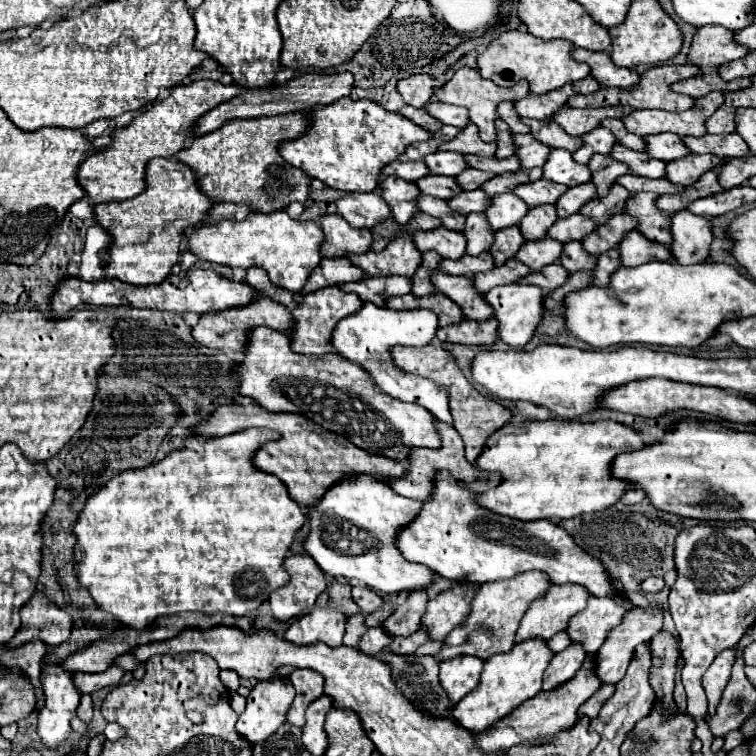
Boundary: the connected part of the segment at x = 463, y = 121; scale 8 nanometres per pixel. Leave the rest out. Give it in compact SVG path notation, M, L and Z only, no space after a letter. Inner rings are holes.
M429 101L429 105L425 105L425 111L435 117L437 121L445 123L445 125L455 125L455 127L465 127L469 123L469 115L467 109L457 107L457 105L447 105L447 103L437 103L437 101Z

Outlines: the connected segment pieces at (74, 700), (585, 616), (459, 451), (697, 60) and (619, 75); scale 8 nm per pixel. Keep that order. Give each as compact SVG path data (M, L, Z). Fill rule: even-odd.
M43 665L41 685L45 689L45 707L39 713L37 733L43 745L55 751L71 733L71 719L81 695L71 681L71 673L59 665Z
M591 597L587 609L571 617L567 633L573 643L583 643L587 653L595 653L609 635L609 629L617 627L625 613L627 609L617 597Z
M437 421L437 429L441 429L441 449L417 449L417 453L413 453L413 457L409 457L409 461L407 461L405 477L397 477L397 481L387 481L391 485L391 489L395 489L395 493L417 499L417 501L425 501L431 493L431 479L433 479L435 471L441 471L441 469L447 471L451 477L455 477L459 483L463 483L467 489L475 489L475 491L487 491L499 483L497 475L495 477L491 477L491 475L483 477L487 473L473 469L473 465L469 461L465 461L463 441L451 425Z
M705 25L705 27L699 27L695 37L693 37L693 43L691 43L691 49L689 49L689 55L687 55L687 61L697 65L699 67L699 77L697 79L685 79L685 81L679 81L679 83L673 83L671 89L675 93L683 93L683 95L689 95L693 99L697 97L703 97L707 95L709 91L739 91L739 89L745 89L749 85L749 79L735 79L735 81L723 81L719 75L717 75L717 67L727 63L727 61L733 61L733 59L739 59L747 53L749 49L741 49L741 45L737 45L733 41L733 33L725 27L717 27L717 25Z
M573 49L571 57L581 61L581 63L589 63L591 65L591 77L601 85L601 87L633 87L639 81L639 75L633 69L625 69L625 67L617 67L613 65L609 53L595 53L595 51L587 51L587 49Z

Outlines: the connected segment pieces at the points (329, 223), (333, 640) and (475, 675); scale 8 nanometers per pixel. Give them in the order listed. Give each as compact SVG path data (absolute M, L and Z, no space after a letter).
M337 213L321 215L319 225L325 233L325 241L321 243L321 257L369 251L373 241L369 229L355 229Z
M311 609L307 615L295 619L285 631L285 639L295 645L311 645L323 641L329 647L343 643L347 617L335 609Z
M453 657L453 661L443 661L439 671L439 681L447 691L451 701L463 699L467 693L477 689L481 679L481 669L485 661L479 657Z

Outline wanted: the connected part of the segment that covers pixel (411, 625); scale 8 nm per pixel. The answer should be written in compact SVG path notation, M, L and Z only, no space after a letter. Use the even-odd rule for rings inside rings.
M417 589L413 593L407 595L405 603L401 605L401 609L397 607L395 613L391 617L385 619L383 627L387 633L391 635L411 635L417 629L421 629L421 617L425 613L427 607L427 591L425 589Z

